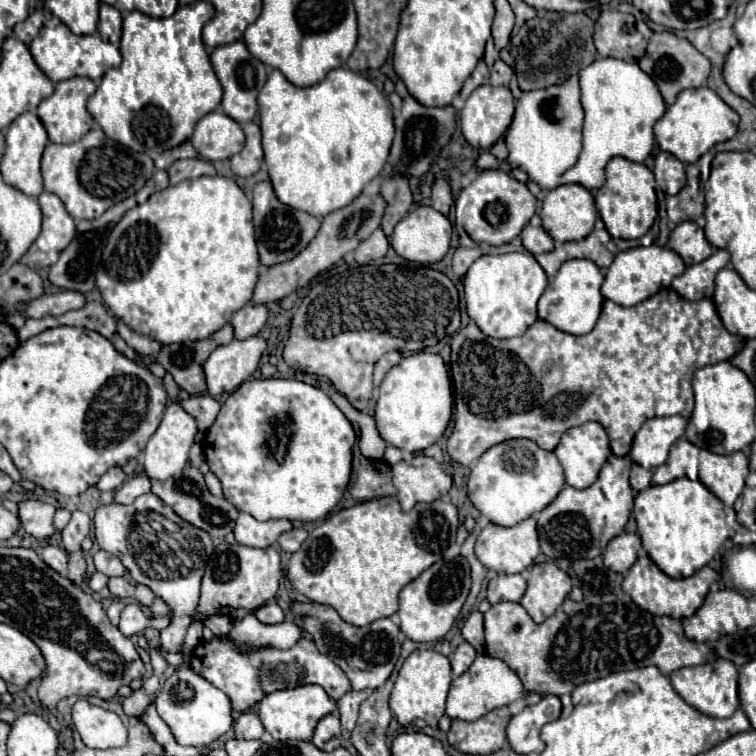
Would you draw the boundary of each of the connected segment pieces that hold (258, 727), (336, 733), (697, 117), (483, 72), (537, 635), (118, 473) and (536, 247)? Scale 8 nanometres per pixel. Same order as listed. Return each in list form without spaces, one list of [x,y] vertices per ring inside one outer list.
[[[242,712],[242,716],[236,720],[234,724],[234,736],[236,738],[244,738],[244,740],[254,740],[254,738],[260,738],[264,734],[264,726],[258,718],[258,714],[254,712]]]
[[[330,712],[318,722],[312,742],[320,750],[334,750],[340,746],[340,736],[342,736],[342,726],[338,720],[338,714]]]
[[[708,86],[682,90],[676,102],[668,106],[666,114],[654,126],[658,146],[686,164],[698,162],[698,158],[706,154],[714,144],[734,138],[736,130],[738,130],[738,114],[728,104],[722,104],[722,98]]]
[[[478,62],[478,66],[476,66],[474,72],[470,74],[470,78],[464,82],[464,86],[462,86],[462,90],[460,90],[460,98],[466,100],[466,98],[472,94],[474,88],[478,88],[478,86],[482,86],[482,84],[488,82],[488,76],[490,76],[488,66],[486,66],[484,62]]]
[[[612,592],[602,594],[602,596],[590,596],[590,598],[584,598],[582,602],[574,602],[572,598],[566,598],[566,600],[560,604],[560,608],[554,612],[554,616],[550,616],[550,618],[544,620],[542,624],[536,624],[536,622],[526,614],[526,610],[524,610],[518,602],[498,602],[498,604],[494,604],[494,606],[484,614],[484,632],[486,632],[486,654],[488,654],[488,656],[494,656],[494,658],[500,658],[500,660],[506,660],[506,664],[510,664],[510,668],[512,668],[512,670],[516,672],[516,676],[522,680],[522,686],[526,688],[528,694],[538,692],[538,694],[556,694],[556,696],[562,696],[562,694],[570,694],[570,692],[572,692],[578,684],[582,684],[582,682],[590,682],[590,680],[596,680],[596,678],[600,678],[600,676],[608,676],[608,674],[620,672],[620,670],[634,670],[634,668],[640,668],[640,666],[650,666],[650,664],[654,664],[654,666],[660,668],[662,674],[670,674],[670,672],[674,672],[674,670],[678,670],[678,668],[682,668],[682,666],[698,666],[698,664],[704,664],[704,662],[710,660],[708,654],[706,654],[706,650],[704,650],[698,642],[688,640],[688,638],[684,636],[682,624],[680,624],[678,620],[674,620],[674,618],[670,618],[670,616],[650,616],[648,612],[638,610],[638,608],[636,608],[634,612],[630,612],[630,608],[628,608],[618,596],[614,596]]]
[[[110,468],[110,470],[102,476],[102,480],[98,480],[96,488],[102,490],[102,492],[110,492],[110,490],[116,490],[124,480],[126,480],[126,476],[124,476],[122,468]]]
[[[526,226],[520,234],[522,244],[528,252],[532,254],[544,254],[550,252],[554,248],[554,240],[546,234],[544,228],[534,228],[534,226]]]

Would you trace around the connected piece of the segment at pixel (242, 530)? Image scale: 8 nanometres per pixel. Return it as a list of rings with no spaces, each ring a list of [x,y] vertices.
[[[240,514],[236,520],[234,536],[238,544],[244,546],[254,546],[254,548],[268,548],[272,546],[282,532],[292,530],[290,520],[266,520],[258,522],[250,514]]]

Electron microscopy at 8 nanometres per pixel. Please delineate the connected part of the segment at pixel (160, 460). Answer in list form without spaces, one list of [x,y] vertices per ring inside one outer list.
[[[174,402],[166,408],[158,430],[150,436],[150,440],[146,444],[146,450],[144,450],[144,470],[150,476],[150,480],[166,480],[172,474],[184,470],[196,432],[198,432],[196,418],[190,416],[180,404]]]

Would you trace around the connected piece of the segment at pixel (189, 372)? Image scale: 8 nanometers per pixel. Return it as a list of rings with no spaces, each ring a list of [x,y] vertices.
[[[224,324],[214,336],[198,342],[186,344],[166,344],[158,352],[156,360],[166,368],[168,374],[176,380],[176,384],[186,390],[190,396],[198,396],[206,392],[206,378],[202,364],[210,356],[210,352],[222,344],[230,344],[234,340],[234,330],[230,324]]]

